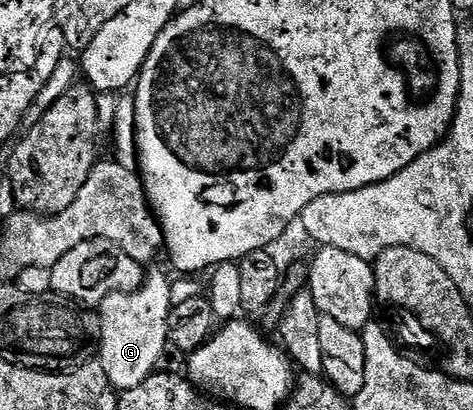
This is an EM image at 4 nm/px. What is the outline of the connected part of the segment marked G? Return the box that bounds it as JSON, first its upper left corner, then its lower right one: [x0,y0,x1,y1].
[99,271,171,393]

